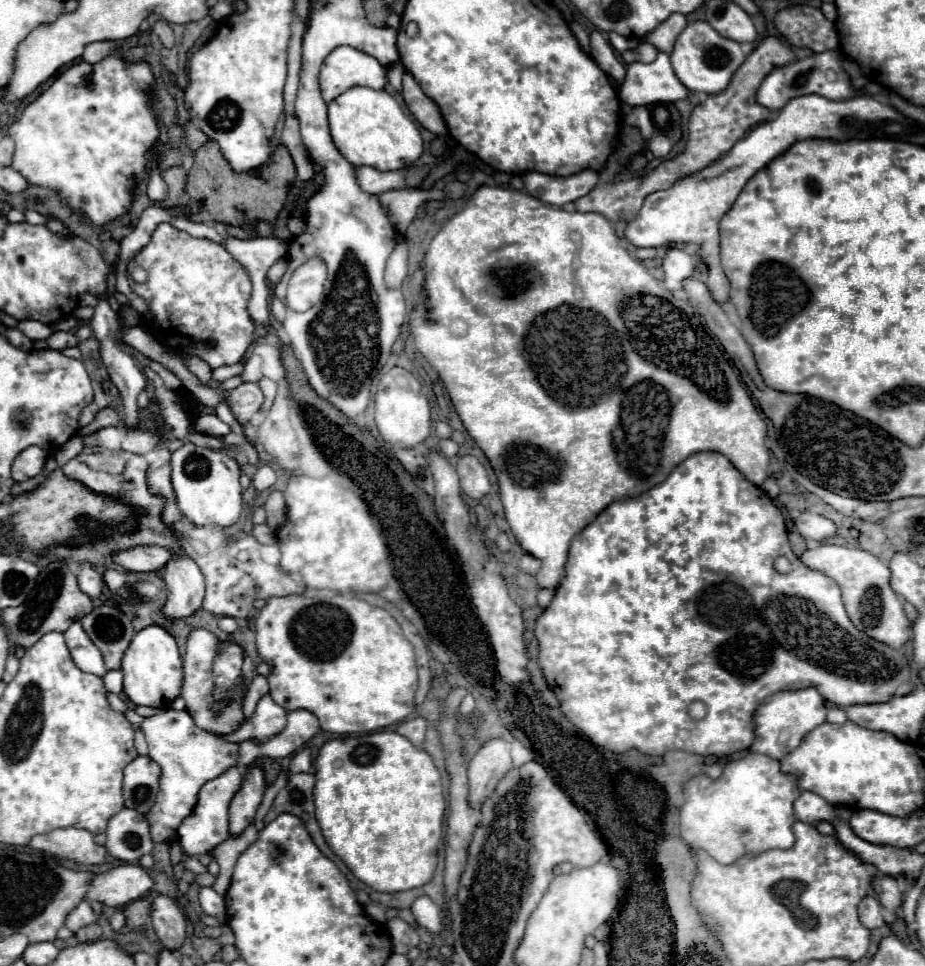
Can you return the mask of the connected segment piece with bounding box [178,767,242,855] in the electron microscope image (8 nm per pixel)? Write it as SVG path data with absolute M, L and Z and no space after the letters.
M232 767L232 769L224 771L222 775L218 775L216 779L210 779L208 783L202 785L194 811L178 827L178 841L180 841L186 855L210 853L216 845L220 845L222 841L226 841L230 837L228 805L230 805L232 797L236 795L236 791L240 789L240 785L242 785L242 773L238 767Z

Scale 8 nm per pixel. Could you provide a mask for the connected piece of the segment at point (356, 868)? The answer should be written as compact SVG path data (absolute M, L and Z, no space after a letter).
M376 731L376 733L366 733L366 735L338 737L338 739L324 743L324 747L318 751L318 757L316 757L314 805L316 805L316 819L320 825L320 831L328 843L328 847L332 849L332 853L346 863L346 867L352 871L352 875L356 879L360 879L374 891L384 891L384 893L408 891L414 887L422 887L432 879L434 869L436 869L436 853L438 853L438 845L442 839L442 819L444 819L444 809L446 809L446 801L442 795L442 777L440 777L440 771L436 769L436 765L432 763L432 757L424 749L414 747L406 737L402 737L394 731L380 731L380 733Z

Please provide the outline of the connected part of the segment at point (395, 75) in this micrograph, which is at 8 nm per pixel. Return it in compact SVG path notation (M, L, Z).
M396 61L394 65L388 67L388 81L396 91L402 91L402 75L406 73L406 69L402 67L400 61Z

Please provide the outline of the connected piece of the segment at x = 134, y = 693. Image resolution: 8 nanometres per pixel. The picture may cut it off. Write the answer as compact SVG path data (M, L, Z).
M150 625L150 627L138 631L134 635L128 651L124 653L122 673L124 673L124 695L130 699L132 705L162 707L162 709L170 707L170 703L182 691L182 677L184 677L180 651L178 651L174 637L158 625Z

